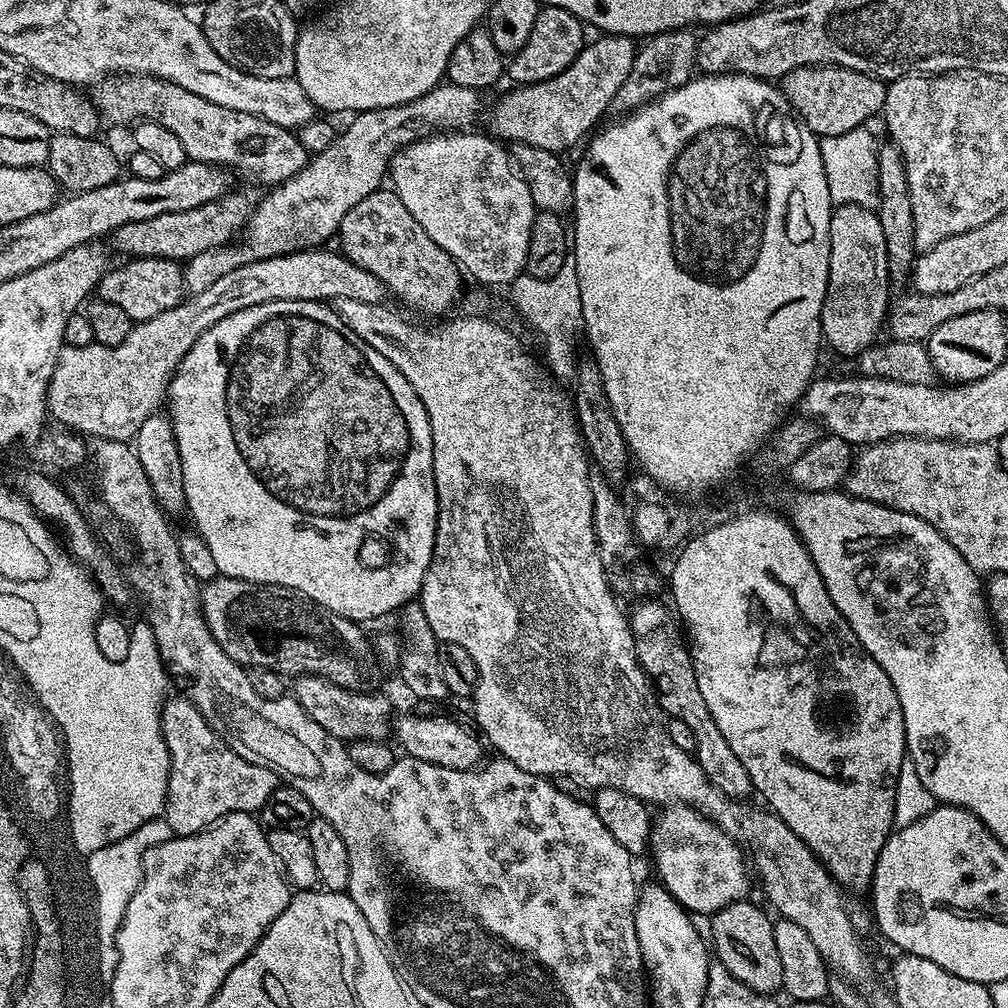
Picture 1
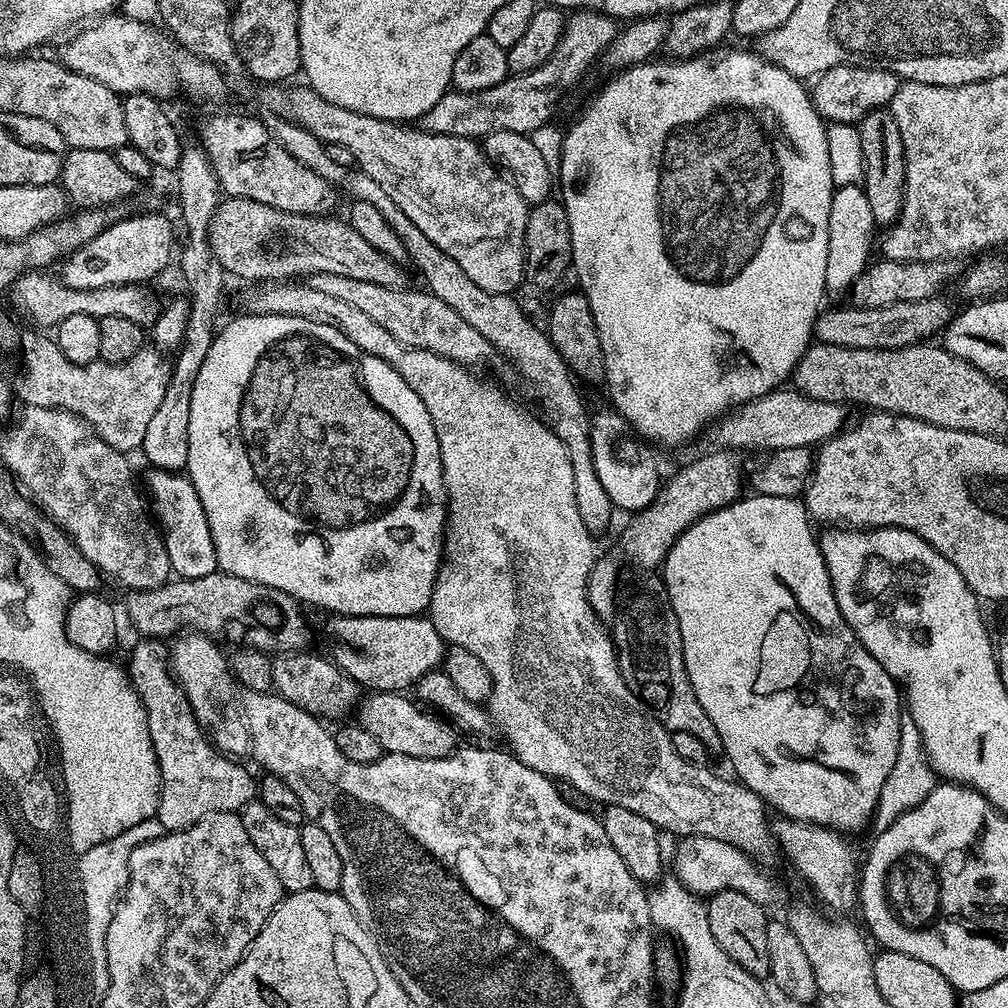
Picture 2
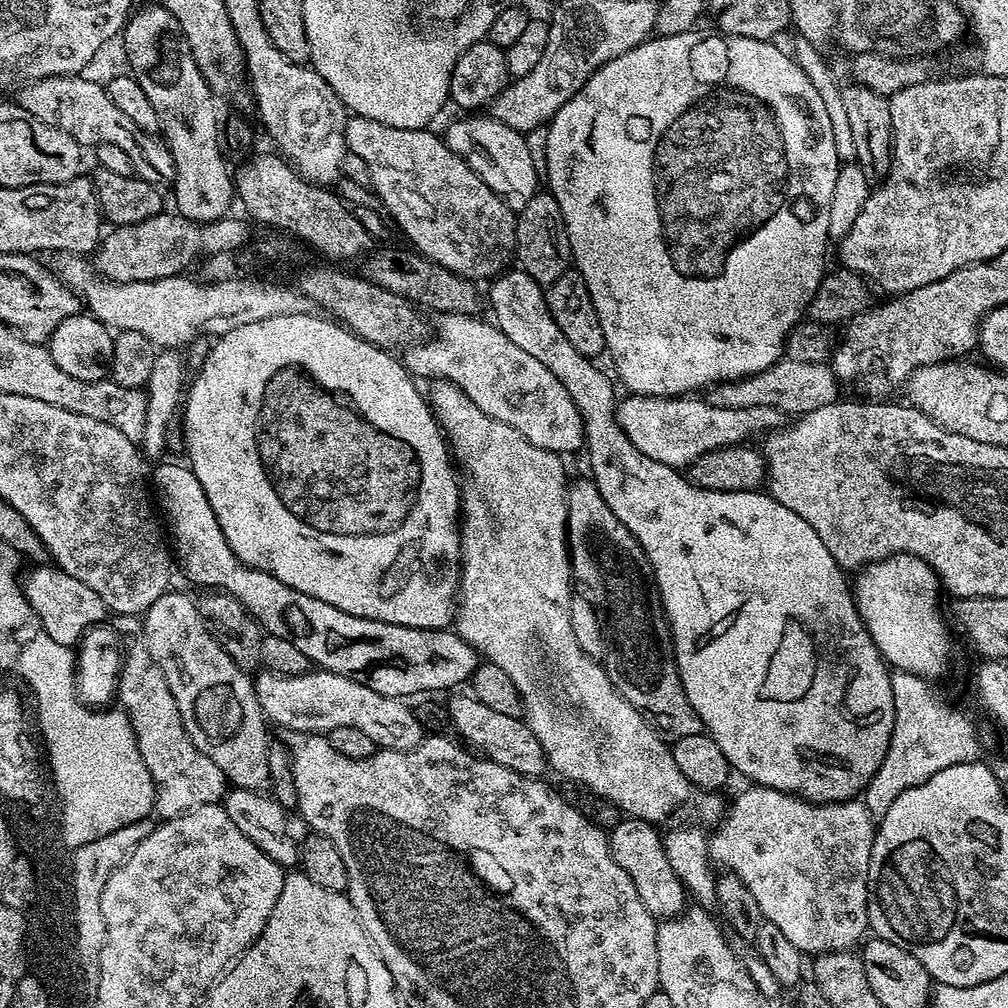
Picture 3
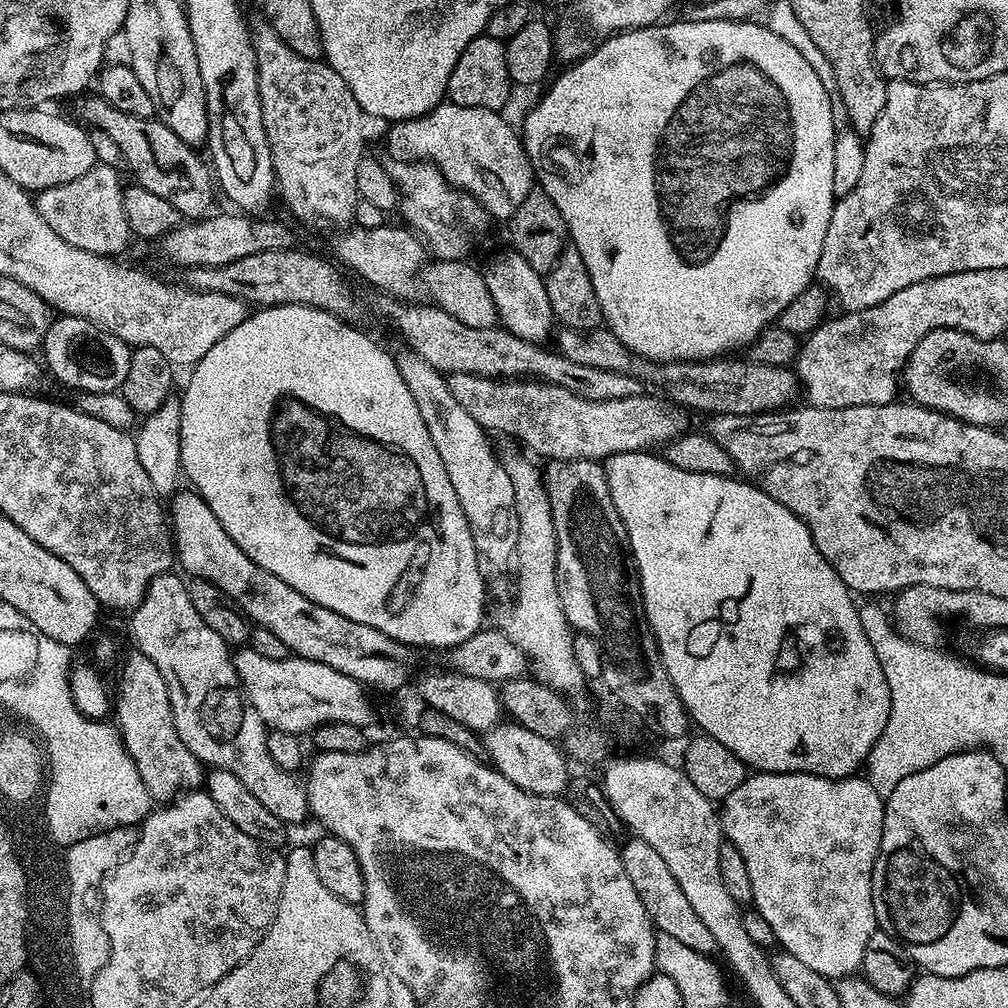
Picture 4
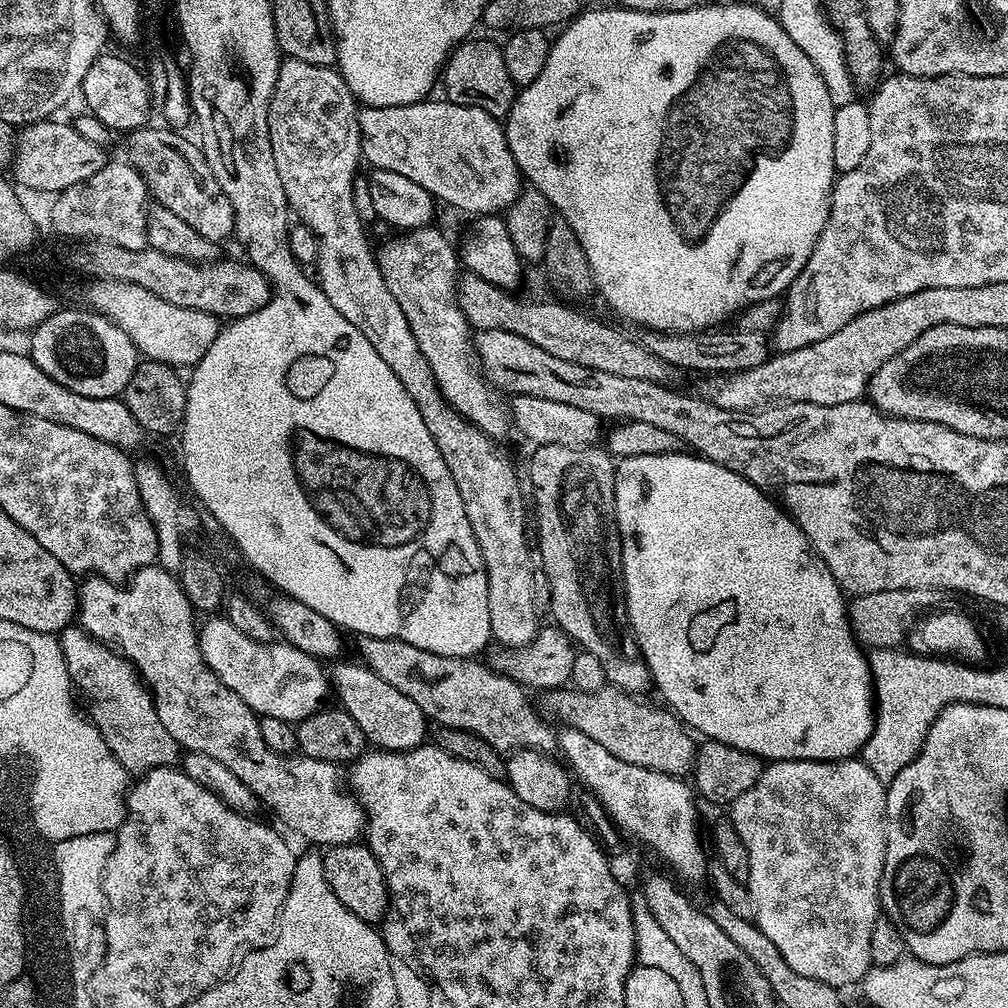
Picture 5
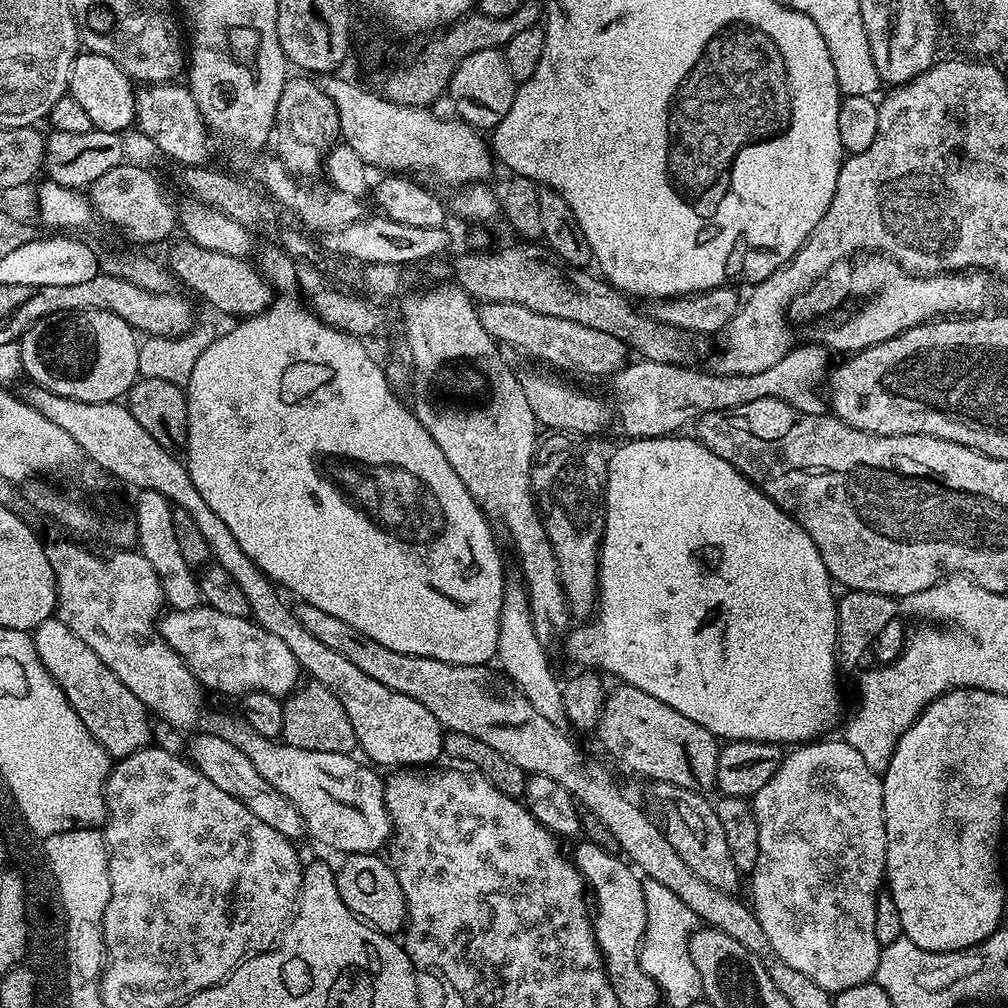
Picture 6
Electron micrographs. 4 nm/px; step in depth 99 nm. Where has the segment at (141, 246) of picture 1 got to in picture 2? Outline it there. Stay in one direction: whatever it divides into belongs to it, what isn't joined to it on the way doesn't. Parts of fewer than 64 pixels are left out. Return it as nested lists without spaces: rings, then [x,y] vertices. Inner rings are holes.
[[[230,196],[221,199],[214,218],[208,227],[208,241],[214,250],[214,258],[224,267],[229,277],[241,276],[252,282],[288,282],[293,278],[307,278],[318,274],[342,274],[342,278],[359,278],[362,282],[375,282],[387,288],[407,289],[408,276],[404,264],[394,261],[382,250],[374,250],[347,219],[332,220],[328,216],[302,216],[293,212],[274,210],[274,206],[262,206],[250,198]]]

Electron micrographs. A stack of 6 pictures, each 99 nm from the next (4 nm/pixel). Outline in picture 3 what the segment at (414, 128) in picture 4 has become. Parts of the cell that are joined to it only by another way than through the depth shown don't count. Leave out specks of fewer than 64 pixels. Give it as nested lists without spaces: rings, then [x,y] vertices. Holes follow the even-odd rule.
[[[468,114],[465,120],[456,120],[448,128],[448,133],[443,133],[444,143],[450,146],[458,158],[462,158],[494,190],[504,199],[504,203],[519,214],[534,198],[538,191],[536,185],[536,160],[532,157],[532,148],[527,144],[525,133],[514,130],[502,122],[498,122],[486,114]]]

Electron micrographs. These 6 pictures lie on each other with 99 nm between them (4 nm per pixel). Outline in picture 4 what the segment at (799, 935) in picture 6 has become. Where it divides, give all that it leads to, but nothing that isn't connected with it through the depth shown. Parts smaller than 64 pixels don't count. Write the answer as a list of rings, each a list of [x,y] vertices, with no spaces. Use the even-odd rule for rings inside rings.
[[[756,772],[745,775],[742,786],[727,796],[719,809],[722,836],[729,844],[733,844],[746,861],[746,871],[750,873],[752,887],[752,904],[755,911],[766,918],[770,930],[774,930],[776,944],[794,958],[799,958],[810,970],[818,970],[818,974],[829,978],[843,978],[860,972],[862,954],[866,954],[866,942],[870,942],[870,934],[878,931],[874,902],[872,901],[872,871],[878,858],[878,850],[882,842],[882,822],[884,821],[885,797],[870,786],[863,775],[843,776],[841,780],[827,780],[824,776],[815,776],[805,772]]]

